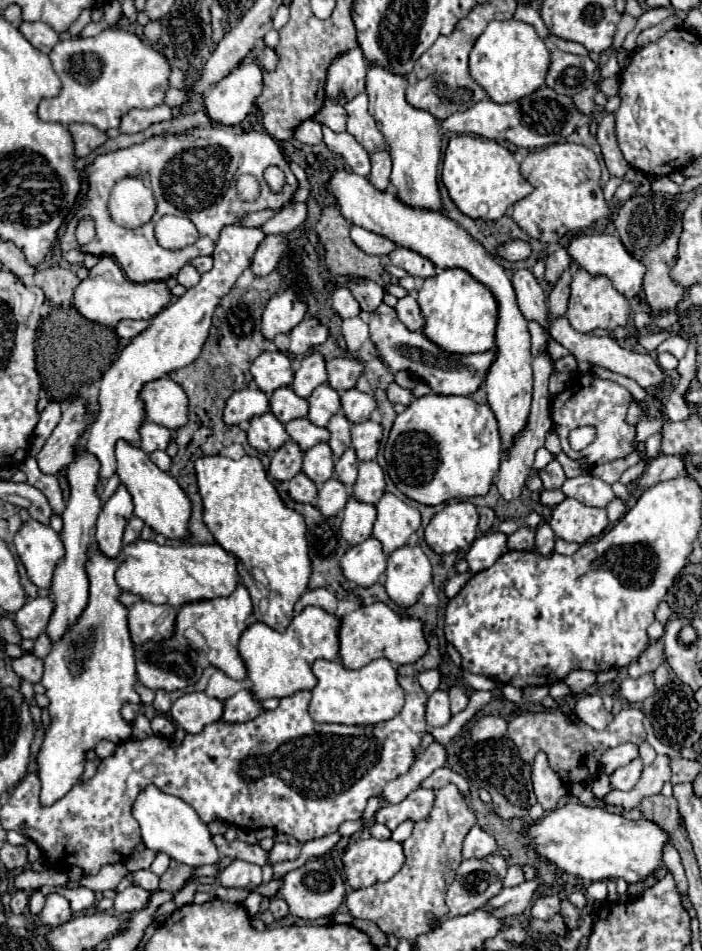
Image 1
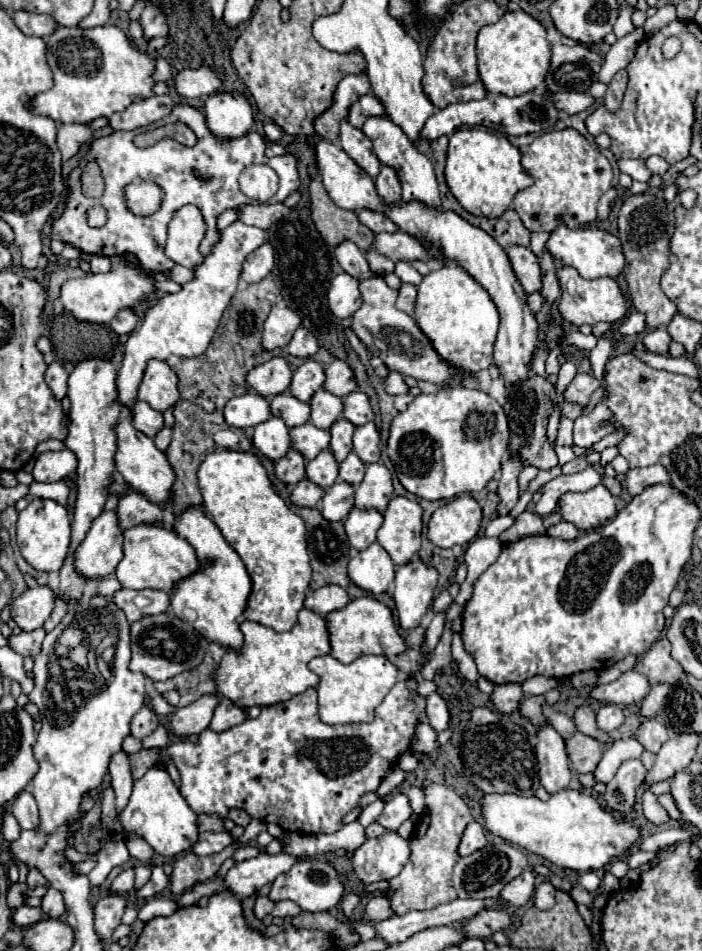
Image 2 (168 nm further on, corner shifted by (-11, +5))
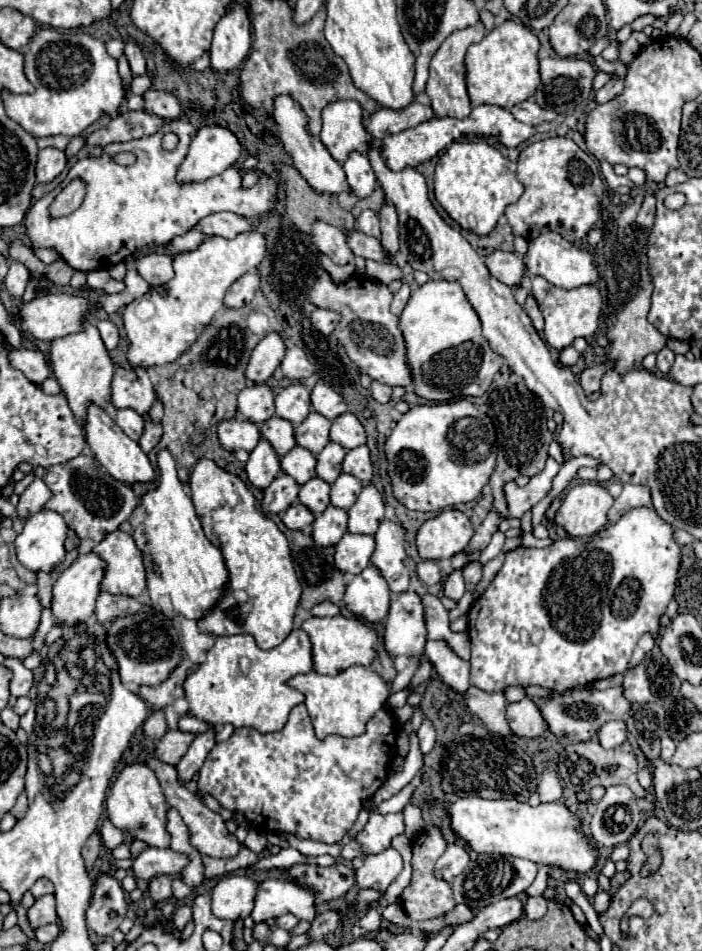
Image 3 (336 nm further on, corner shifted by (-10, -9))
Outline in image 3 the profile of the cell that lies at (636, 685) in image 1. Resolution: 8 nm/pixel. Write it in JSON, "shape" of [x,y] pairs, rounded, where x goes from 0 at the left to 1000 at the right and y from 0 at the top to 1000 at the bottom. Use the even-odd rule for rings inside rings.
{"shape":[[[885,721],[865,723],[865,726],[813,726],[811,730],[799,730],[793,726],[785,726],[776,738],[768,742],[771,753],[776,757],[776,763],[782,770],[788,770],[796,776],[808,776],[813,780],[836,780],[848,776],[853,766],[868,757],[885,757],[896,751],[899,738],[887,734]]]}

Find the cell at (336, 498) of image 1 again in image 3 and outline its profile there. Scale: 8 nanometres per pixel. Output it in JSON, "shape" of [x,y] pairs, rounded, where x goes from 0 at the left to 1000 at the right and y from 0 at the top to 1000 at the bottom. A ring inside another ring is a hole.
{"shape":[[[469,532],[446,549],[446,568],[452,574],[477,574],[494,559],[494,538]]]}

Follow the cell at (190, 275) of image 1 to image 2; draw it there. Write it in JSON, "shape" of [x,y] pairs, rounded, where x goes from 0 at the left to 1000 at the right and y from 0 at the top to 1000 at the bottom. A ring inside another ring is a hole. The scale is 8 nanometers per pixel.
{"shape":[[[251,280],[251,282],[242,284],[242,292],[254,299],[265,299],[265,297],[276,294],[276,284],[271,284],[265,280]]]}

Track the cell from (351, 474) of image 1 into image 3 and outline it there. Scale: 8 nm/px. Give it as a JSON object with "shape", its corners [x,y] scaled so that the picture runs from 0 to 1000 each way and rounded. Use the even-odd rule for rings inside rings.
{"shape":[[[486,498],[474,509],[472,509],[472,532],[497,536],[506,530],[506,524],[514,519],[517,509],[500,501],[500,498]]]}

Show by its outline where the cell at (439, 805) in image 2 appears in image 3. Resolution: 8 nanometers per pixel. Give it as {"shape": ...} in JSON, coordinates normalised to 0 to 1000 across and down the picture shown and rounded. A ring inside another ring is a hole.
{"shape":[[[617,871],[611,875],[597,877],[588,885],[588,902],[585,902],[588,923],[585,923],[585,930],[571,940],[571,951],[574,951],[574,955],[577,955],[577,959],[583,961],[585,967],[623,965],[625,961],[634,961],[634,959],[645,957],[645,953],[648,953],[642,930],[617,921],[617,911],[620,911],[623,902],[631,898],[634,892],[637,892],[637,885],[634,885],[631,877],[625,875],[625,871]]]}

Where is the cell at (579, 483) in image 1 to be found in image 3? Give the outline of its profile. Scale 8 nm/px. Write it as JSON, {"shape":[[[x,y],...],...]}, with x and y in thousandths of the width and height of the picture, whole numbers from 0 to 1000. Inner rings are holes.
{"shape":[[[785,479],[779,482],[779,488],[771,498],[759,501],[751,511],[736,511],[734,505],[722,507],[717,511],[725,543],[728,545],[742,545],[751,536],[756,536],[774,522],[785,515],[785,505],[792,501],[799,489]]]}

